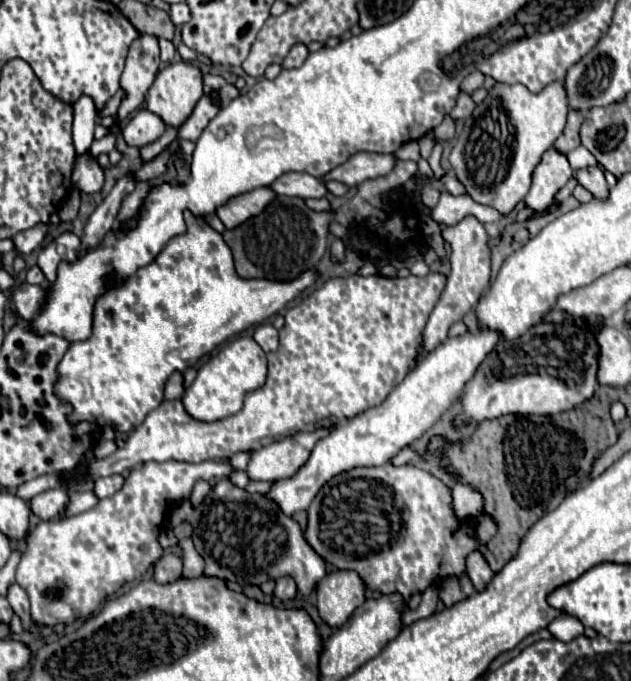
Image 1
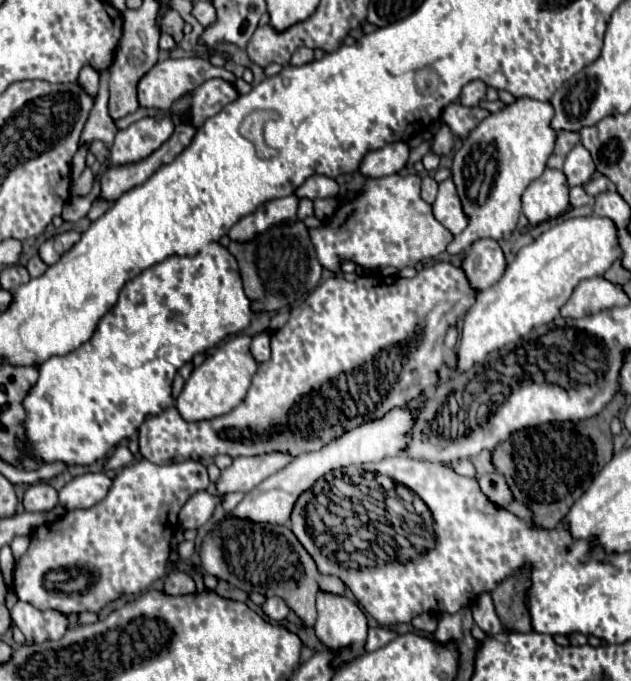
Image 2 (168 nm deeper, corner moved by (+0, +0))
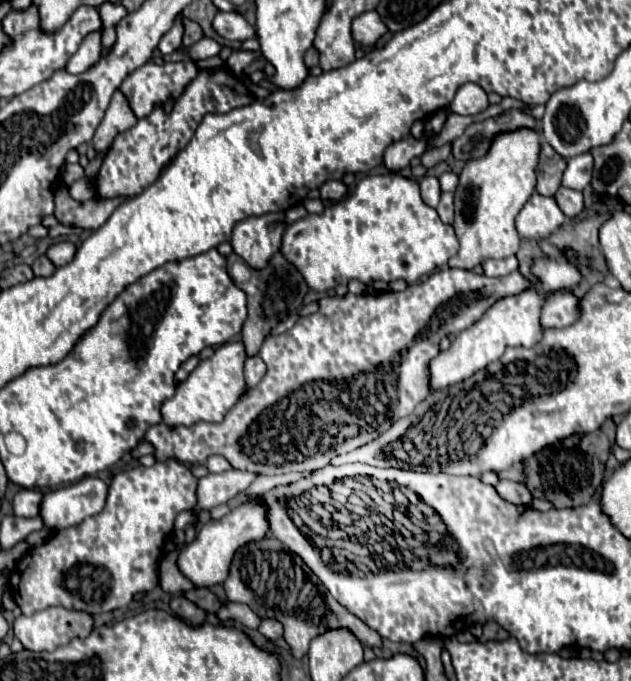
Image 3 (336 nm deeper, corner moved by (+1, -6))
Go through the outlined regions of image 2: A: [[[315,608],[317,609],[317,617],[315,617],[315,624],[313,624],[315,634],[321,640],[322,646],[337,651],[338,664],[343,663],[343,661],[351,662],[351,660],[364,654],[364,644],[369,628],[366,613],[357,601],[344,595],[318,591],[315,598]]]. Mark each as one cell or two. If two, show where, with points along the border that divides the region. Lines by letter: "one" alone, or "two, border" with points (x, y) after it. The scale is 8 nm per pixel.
A: one

